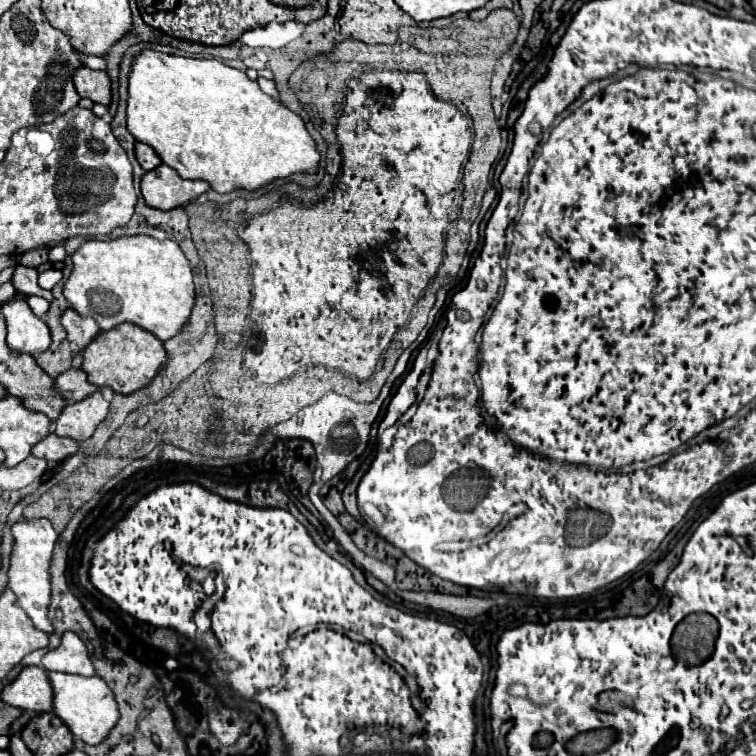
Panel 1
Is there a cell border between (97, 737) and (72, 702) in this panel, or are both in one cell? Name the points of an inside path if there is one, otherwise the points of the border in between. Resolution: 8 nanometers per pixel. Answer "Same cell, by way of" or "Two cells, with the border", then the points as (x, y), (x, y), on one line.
Same cell, by way of (97, 724)

